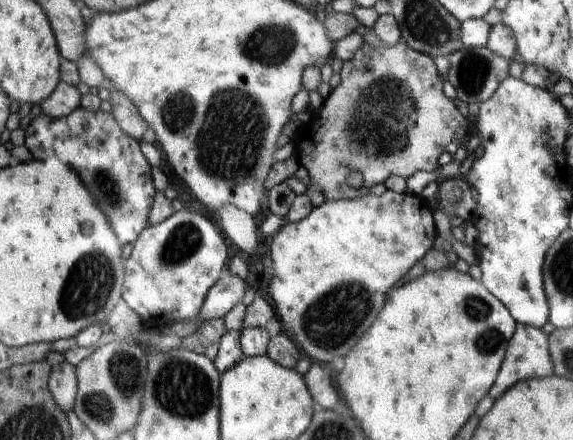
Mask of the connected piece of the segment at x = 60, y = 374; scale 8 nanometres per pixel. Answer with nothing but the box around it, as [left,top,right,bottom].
[49,360,77,413]

